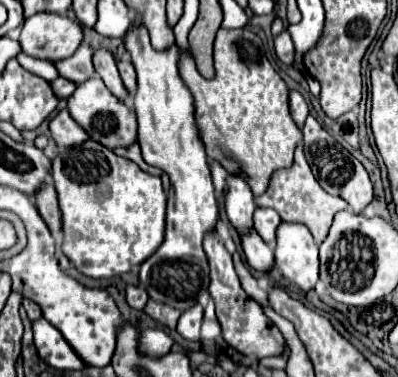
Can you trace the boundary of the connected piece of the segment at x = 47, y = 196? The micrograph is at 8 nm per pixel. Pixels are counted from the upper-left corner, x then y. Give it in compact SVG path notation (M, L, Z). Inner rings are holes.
M45 183L43 189L35 197L37 197L37 203L39 203L39 213L41 213L43 221L47 223L49 231L55 237L61 237L63 235L63 229L61 229L61 211L59 211L55 187L51 183Z

